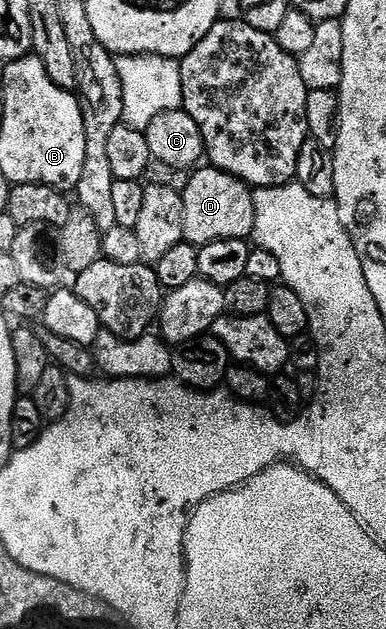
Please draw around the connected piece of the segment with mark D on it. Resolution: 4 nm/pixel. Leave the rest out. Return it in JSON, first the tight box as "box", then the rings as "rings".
{"box":[181,164,255,247],"rings":[[[207,164],[192,173],[189,184],[181,193],[185,208],[184,242],[201,247],[205,244],[213,244],[217,240],[250,239],[252,237],[255,223],[253,190],[237,176]]]}

